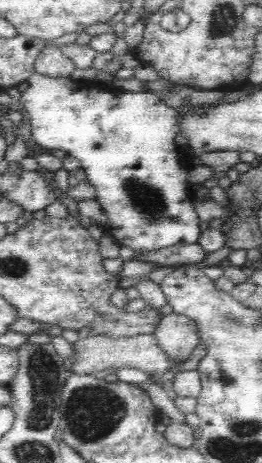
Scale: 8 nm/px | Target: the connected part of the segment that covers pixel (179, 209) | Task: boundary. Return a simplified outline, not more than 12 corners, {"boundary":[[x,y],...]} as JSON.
{"boundary":[[32,74],[36,145],[80,161],[106,233],[196,244],[179,112]]}

